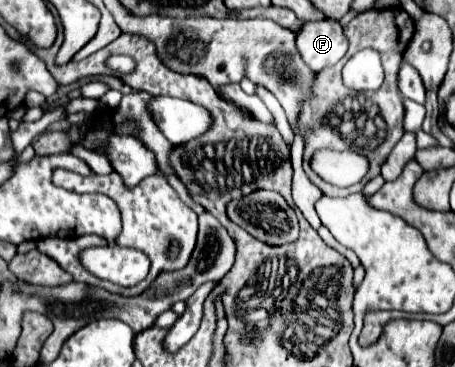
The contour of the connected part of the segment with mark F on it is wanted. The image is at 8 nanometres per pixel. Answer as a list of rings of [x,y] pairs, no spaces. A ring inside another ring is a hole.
[[[335,20],[305,22],[297,32],[295,44],[303,62],[315,72],[337,64],[347,52],[347,38]]]

